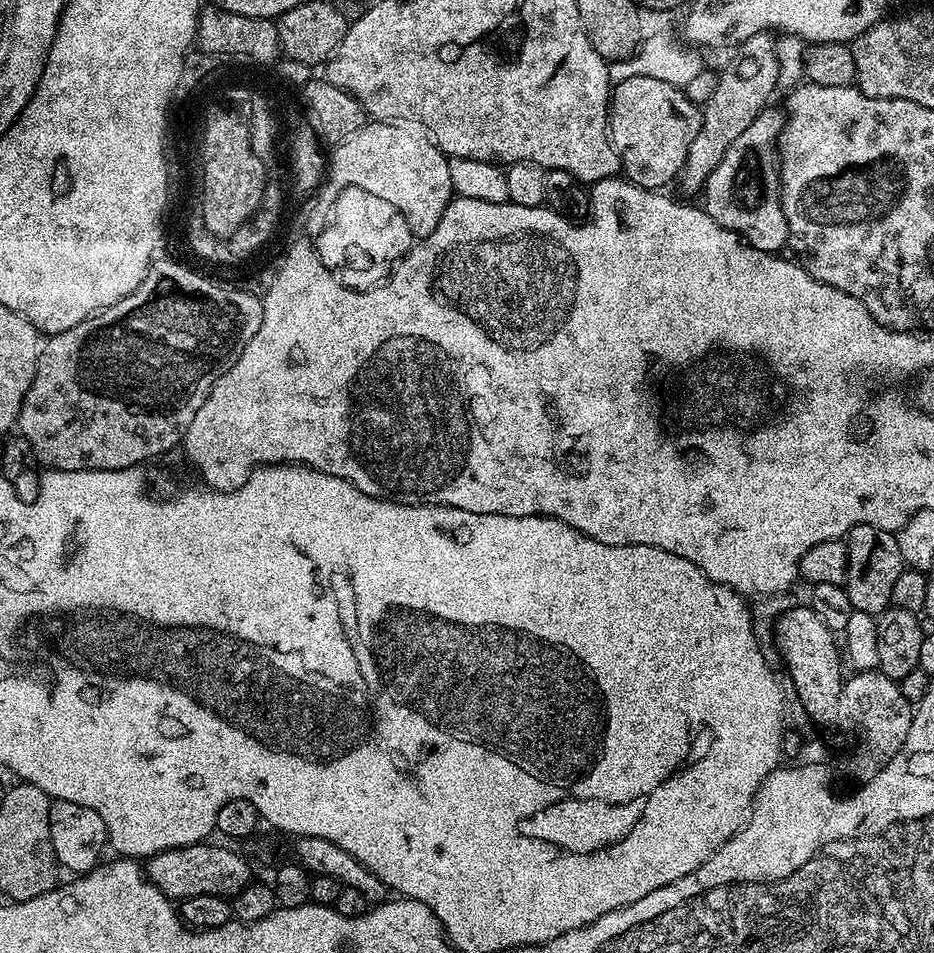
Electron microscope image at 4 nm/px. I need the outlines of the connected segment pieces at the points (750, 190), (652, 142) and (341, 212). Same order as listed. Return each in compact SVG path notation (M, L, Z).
M775 106L763 108L742 130L734 146L726 150L726 158L714 166L702 189L702 207L726 230L736 232L752 248L773 254L789 243L788 223L780 201L780 135L784 129L785 113Z
M636 76L617 83L610 92L608 135L611 136L612 145L620 159L623 175L639 188L667 189L667 184L671 180L673 183L684 169L684 163L690 154L690 146L693 145L694 138L698 138L701 115L701 105L690 102L683 87L676 87L670 82Z
M343 188L335 193L332 204L332 217L327 217L324 229L315 237L316 253L322 258L336 278L348 288L374 288L388 279L393 268L407 254L414 243L414 237L406 218L386 198L370 194L368 188Z

